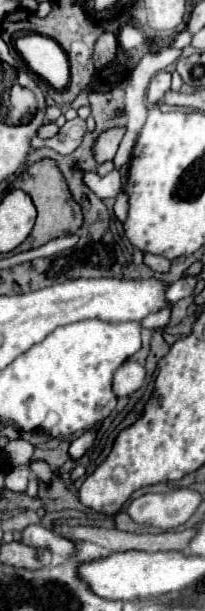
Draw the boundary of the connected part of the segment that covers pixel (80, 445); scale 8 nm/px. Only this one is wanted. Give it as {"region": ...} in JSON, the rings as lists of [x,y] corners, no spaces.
{"region":[[[93,428],[93,430],[85,432],[83,436],[79,436],[77,440],[73,440],[73,444],[71,444],[71,448],[69,448],[69,456],[71,456],[73,460],[81,458],[81,456],[85,454],[85,450],[93,444],[93,440],[95,440],[95,432],[97,432],[97,428]]]}

